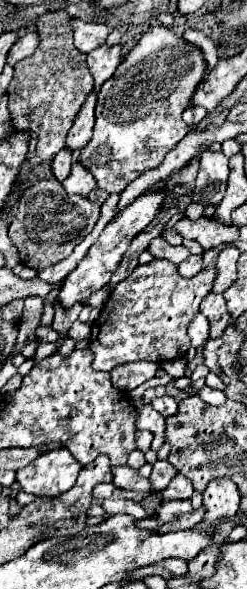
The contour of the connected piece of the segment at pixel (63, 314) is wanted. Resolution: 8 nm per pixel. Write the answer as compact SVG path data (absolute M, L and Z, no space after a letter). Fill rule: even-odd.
M55 303L55 319L53 319L53 329L61 335L61 337L67 337L67 331L69 331L69 327L77 321L77 317L79 317L79 313L81 313L81 303L77 303L77 305L73 305L69 311L63 311L57 303Z

